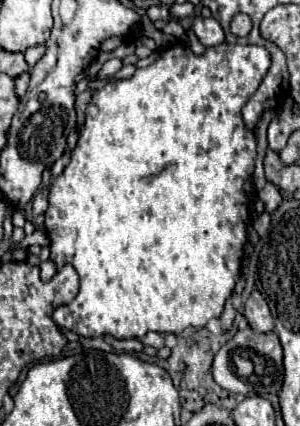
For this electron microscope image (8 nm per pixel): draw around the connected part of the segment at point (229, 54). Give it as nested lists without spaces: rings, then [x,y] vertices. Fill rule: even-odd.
[[[177,42],[171,48],[161,50],[159,58],[145,66],[137,68],[131,78],[115,80],[105,84],[101,90],[95,90],[91,102],[85,110],[85,124],[79,134],[77,146],[71,150],[71,160],[57,176],[49,188],[49,208],[45,212],[45,230],[51,240],[51,260],[53,262],[69,262],[81,280],[81,290],[73,302],[57,306],[51,314],[59,328],[71,330],[85,338],[95,338],[103,334],[119,336],[119,338],[143,338],[145,332],[155,330],[161,334],[181,334],[189,326],[203,328],[211,318],[221,316],[225,300],[231,296],[235,282],[239,280],[239,266],[243,256],[243,246],[247,242],[249,228],[249,194],[245,190],[247,178],[245,174],[253,174],[255,162],[255,138],[249,138],[249,130],[245,130],[241,108],[259,88],[267,68],[271,66],[269,52],[255,44],[219,44],[207,48],[205,54],[193,54],[189,44]]]

